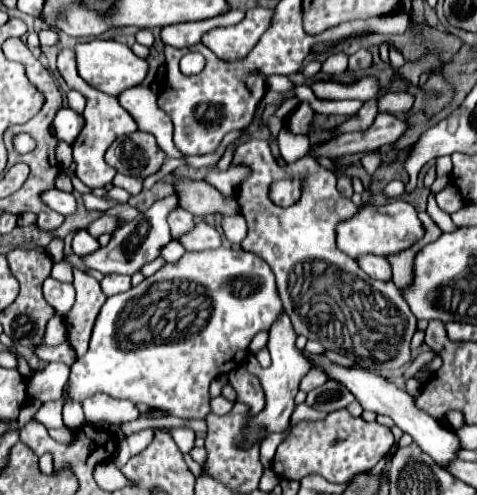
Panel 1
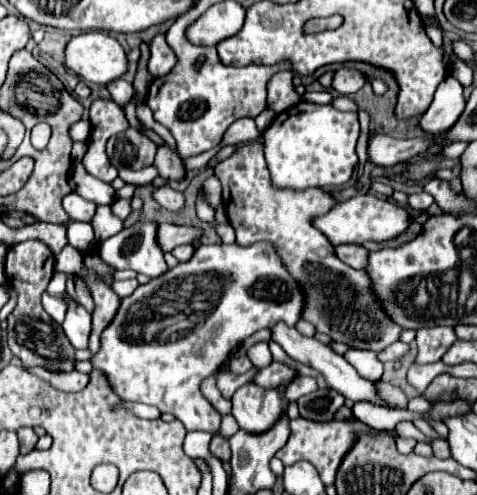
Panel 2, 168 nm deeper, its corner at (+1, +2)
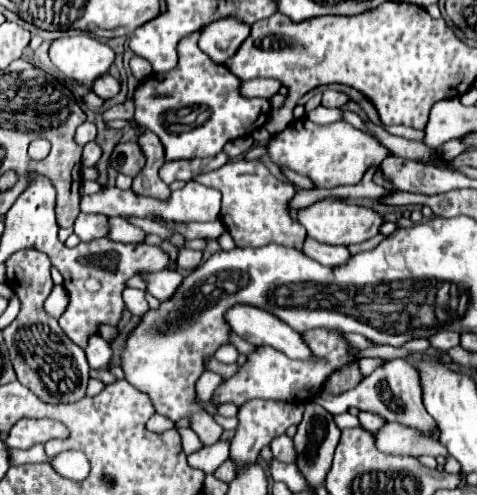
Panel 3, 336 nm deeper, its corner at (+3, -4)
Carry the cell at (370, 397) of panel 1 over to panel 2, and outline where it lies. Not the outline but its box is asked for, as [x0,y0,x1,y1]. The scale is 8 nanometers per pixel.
[270,321,386,405]

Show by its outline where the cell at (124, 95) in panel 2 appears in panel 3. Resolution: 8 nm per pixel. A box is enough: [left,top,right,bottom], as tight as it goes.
[92,73,120,99]

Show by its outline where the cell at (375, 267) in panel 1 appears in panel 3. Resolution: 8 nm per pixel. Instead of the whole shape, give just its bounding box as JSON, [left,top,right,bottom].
[304,239,350,267]

